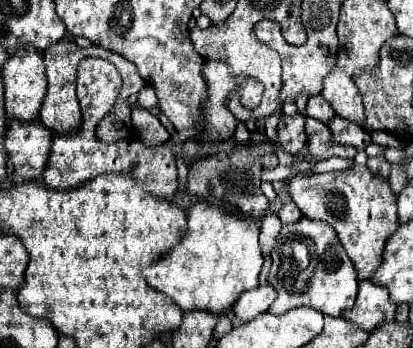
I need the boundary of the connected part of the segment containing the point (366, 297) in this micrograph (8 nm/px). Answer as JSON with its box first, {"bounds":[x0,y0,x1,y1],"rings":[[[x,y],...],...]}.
{"bounds":[341,279,395,331],"rings":[[[365,279],[359,281],[359,293],[355,305],[349,311],[343,311],[341,317],[357,323],[365,331],[371,331],[395,317],[395,305],[391,303],[389,291],[385,291],[385,287]]]}

